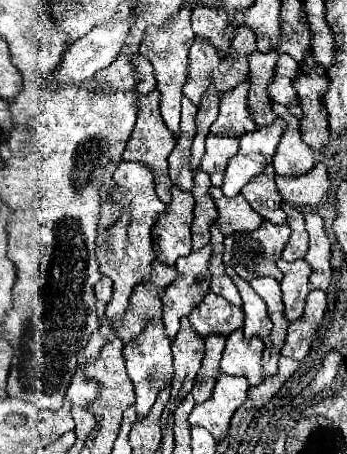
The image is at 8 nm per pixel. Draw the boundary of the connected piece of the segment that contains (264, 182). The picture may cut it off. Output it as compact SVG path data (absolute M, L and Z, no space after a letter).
M271 165L265 167L263 175L259 175L259 179L253 179L249 185L243 187L241 191L245 195L245 199L249 201L249 205L265 219L271 221L275 225L285 225L287 215L281 209L281 195L277 191L275 185L275 171Z

